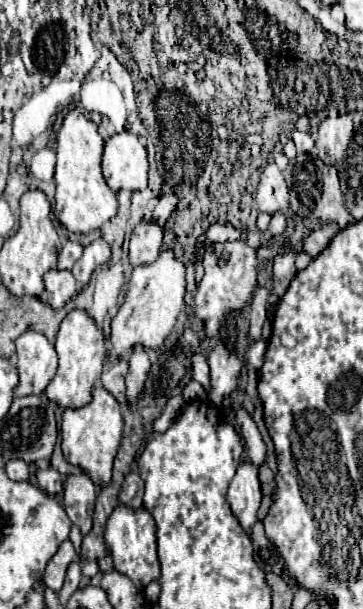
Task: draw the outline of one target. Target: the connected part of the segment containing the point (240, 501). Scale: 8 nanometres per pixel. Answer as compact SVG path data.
M250 462L240 464L236 470L234 480L228 488L228 504L232 508L232 514L240 522L240 526L248 532L256 522L256 512L262 500L260 492L260 480L258 480L258 468Z

